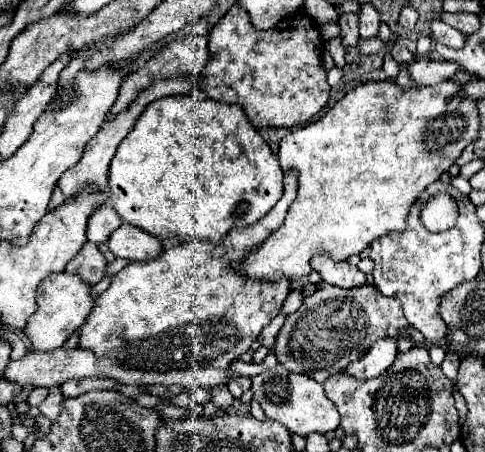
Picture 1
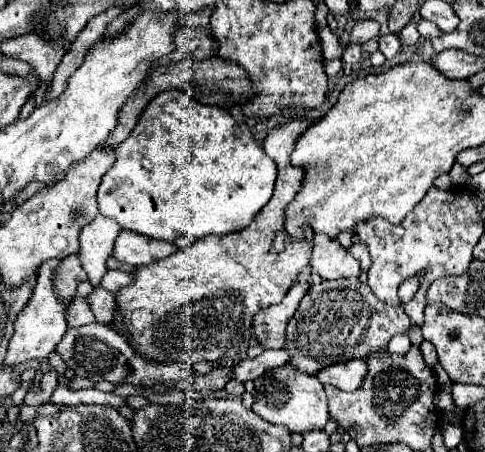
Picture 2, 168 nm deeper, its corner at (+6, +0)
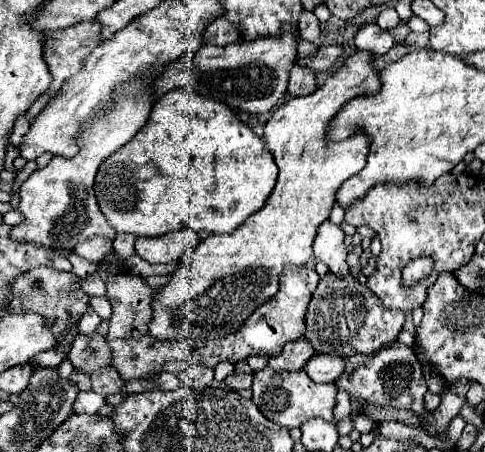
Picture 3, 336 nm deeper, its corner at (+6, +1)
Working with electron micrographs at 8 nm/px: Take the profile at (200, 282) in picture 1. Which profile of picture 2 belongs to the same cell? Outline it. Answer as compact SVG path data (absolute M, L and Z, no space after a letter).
M292 113L288 123L276 125L274 129L268 131L268 135L264 139L264 151L278 165L276 189L274 189L270 203L266 207L262 207L262 211L254 217L254 221L246 229L224 235L224 237L208 235L206 239L196 239L186 249L180 249L162 261L138 267L134 273L134 283L116 293L120 313L124 315L126 331L130 333L128 343L138 355L142 355L146 359L154 359L158 363L194 365L198 361L218 361L226 355L228 349L240 345L242 335L252 325L252 319L256 313L260 313L268 305L274 305L280 299L284 299L284 295L288 293L288 289L292 287L292 283L296 281L300 271L304 271L308 267L310 251L314 247L314 239L312 239L314 233L310 231L310 225L306 225L304 239L290 239L290 235L286 235L286 247L280 253L272 251L276 233L286 233L286 229L284 229L286 207L298 195L302 181L304 181L304 167L292 165L290 155L294 151L294 143L298 141L298 137L312 123L314 121Z

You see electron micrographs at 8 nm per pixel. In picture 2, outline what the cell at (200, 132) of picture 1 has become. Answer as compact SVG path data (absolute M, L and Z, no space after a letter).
M170 89L170 91L162 91L160 95L156 95L150 101L150 105L142 113L138 125L134 127L132 135L124 143L118 145L116 161L106 171L106 175L102 177L102 183L100 183L100 189L98 189L98 207L100 207L102 215L114 219L126 231L134 231L134 233L140 233L140 235L146 235L146 237L152 237L152 239L162 239L162 241L170 241L174 244L182 236L193 237L196 241L196 239L206 237L206 235L230 235L230 233L242 231L246 225L250 225L252 219L256 217L256 213L270 201L272 191L274 191L274 181L276 181L276 163L254 141L246 123L238 123L228 111L224 111L216 105L202 105L202 103L194 101L186 91Z

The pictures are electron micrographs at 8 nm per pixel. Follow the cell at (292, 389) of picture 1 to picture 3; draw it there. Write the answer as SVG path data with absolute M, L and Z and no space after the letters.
M270 368L254 372L252 382L252 402L258 410L272 422L284 428L298 428L310 418L324 418L332 422L332 410L336 402L336 386L334 384L316 384L310 380L306 370L292 370L292 372L274 372Z

